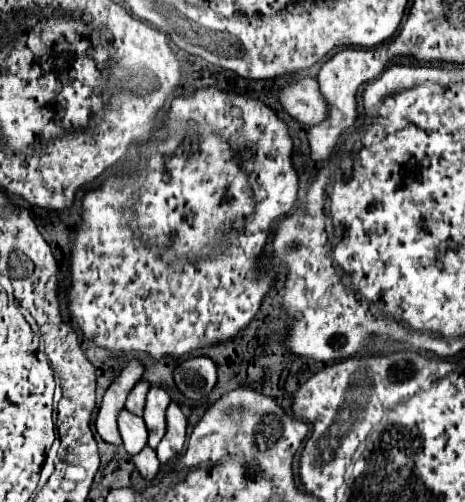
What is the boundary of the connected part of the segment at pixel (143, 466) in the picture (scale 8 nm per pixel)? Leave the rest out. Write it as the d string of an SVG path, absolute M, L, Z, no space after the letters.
M145 446L137 456L133 456L133 464L135 464L137 472L141 474L141 478L145 478L145 480L149 480L149 482L151 482L151 480L159 474L159 470L161 470L161 464L159 464L159 460L157 460L155 450L149 448L149 446Z

